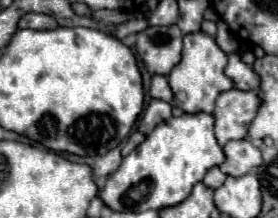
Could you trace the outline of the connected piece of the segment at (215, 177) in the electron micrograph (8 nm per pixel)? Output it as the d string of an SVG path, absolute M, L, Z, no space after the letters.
M216 166L216 168L210 168L210 170L208 170L208 174L204 176L204 180L202 180L202 182L204 182L208 188L216 190L216 188L220 188L220 186L222 186L222 182L224 182L224 180L226 180L226 174L222 174L222 172L220 172L220 168Z

